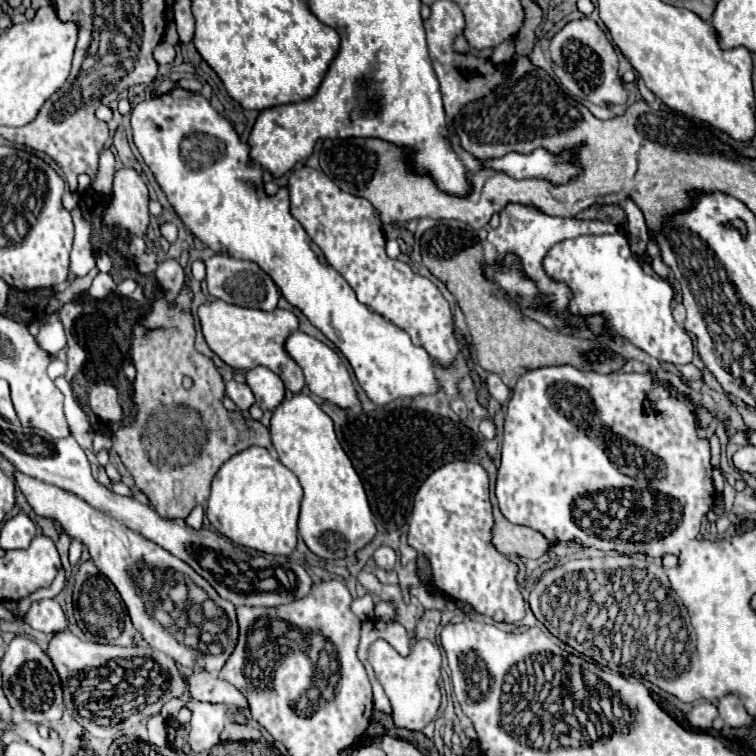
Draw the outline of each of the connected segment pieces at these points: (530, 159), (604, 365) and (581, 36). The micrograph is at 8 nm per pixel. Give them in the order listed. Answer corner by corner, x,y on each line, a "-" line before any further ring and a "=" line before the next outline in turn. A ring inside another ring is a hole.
536,149
530,155
508,153
502,159
492,159
492,161
486,161
484,165
492,167
496,171
504,171
516,179
542,177
552,183
566,183
568,179
572,179
580,171
578,165
568,163
568,153
554,157
544,149
=
438,223
422,235
420,247
424,267
448,287
464,311
480,367
488,373
498,373
510,389
514,389
522,373
548,365
572,365
576,369
596,373
614,373
624,367
626,359
622,355
602,347
596,341
550,331
532,319
526,321
524,315
504,299
496,285
488,281
484,273
486,259
482,245
470,229
=
588,17
570,21
564,29
560,29
554,35
550,43
550,55
554,61
554,67
552,67
554,75
574,97
588,99
590,103
600,107
624,105
628,101
628,91
624,89
618,77
618,53
614,49
614,43
598,27
596,21

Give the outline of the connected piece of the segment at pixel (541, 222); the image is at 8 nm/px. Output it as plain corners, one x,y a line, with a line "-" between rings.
508,205
500,213
500,227
488,231
488,241
496,245
498,255
504,257
508,249
520,257
520,267
532,281
536,281
536,289
540,293
548,293
552,297
552,309
560,309
560,313
568,307
570,301
570,289
564,283
556,283
550,277
544,275
542,271
542,257
548,253
548,249
568,237
578,237
578,235
602,235
602,233
614,233
616,225
612,223
602,223
602,221
578,221
578,219
562,219
562,217
548,217
532,207
522,207
522,205

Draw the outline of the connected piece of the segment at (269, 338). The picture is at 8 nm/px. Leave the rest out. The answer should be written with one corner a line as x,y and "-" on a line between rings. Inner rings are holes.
214,299
210,303
204,303
198,307
198,319
202,325
204,339
208,347
232,369
254,369
258,365
268,367
274,371
290,389
292,393
300,393
304,387
304,375
302,369
296,365
296,361
284,351
286,337
298,327
298,319
288,309
274,309
274,311
262,311
262,309
250,309
250,307
238,307
224,303
220,299

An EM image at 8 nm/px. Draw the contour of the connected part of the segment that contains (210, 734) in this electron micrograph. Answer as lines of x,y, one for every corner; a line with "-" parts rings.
187,694
166,703
161,709
165,720
175,718
179,710
187,707
192,711
190,721
190,747
192,751
206,751
218,745
218,735
226,723
226,707
220,703
202,703
190,698

